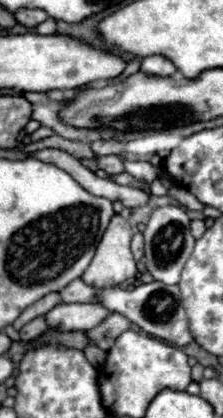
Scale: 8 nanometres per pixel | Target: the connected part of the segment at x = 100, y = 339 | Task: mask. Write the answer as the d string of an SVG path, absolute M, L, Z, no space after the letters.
M113 312L113 314L107 316L107 320L103 320L103 324L97 324L95 328L87 330L85 334L87 334L87 338L89 338L95 346L99 346L101 350L107 352L107 350L113 346L115 338L117 338L121 332L129 330L129 326L131 326L131 322L129 322L125 316Z

